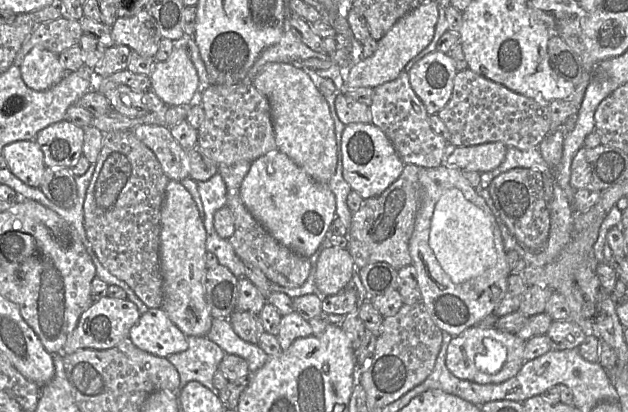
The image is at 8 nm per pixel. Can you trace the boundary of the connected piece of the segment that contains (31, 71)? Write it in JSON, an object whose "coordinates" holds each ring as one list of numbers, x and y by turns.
{"coordinates":[[34,47,19,66,25,84,37,91,48,90,66,75,59,55,42,47]]}

